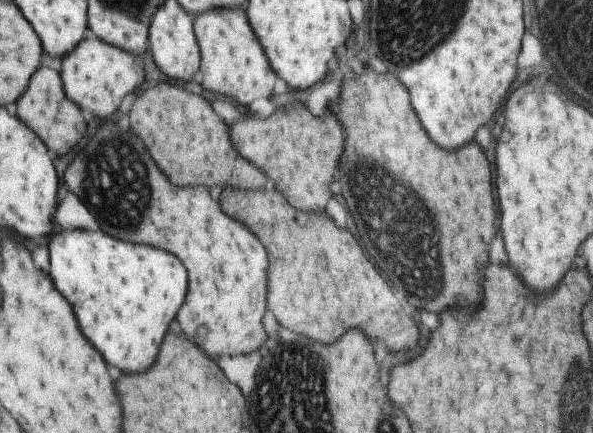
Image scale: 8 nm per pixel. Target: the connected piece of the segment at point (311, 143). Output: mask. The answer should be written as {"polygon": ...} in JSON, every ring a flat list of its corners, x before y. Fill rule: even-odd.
{"polygon":[[305,107,299,113,275,111,267,119,245,119,231,124,234,148,249,162,258,167,297,211,325,213,331,195,331,179,339,157,343,155,343,129,333,113,324,113,323,119,304,121]]}

